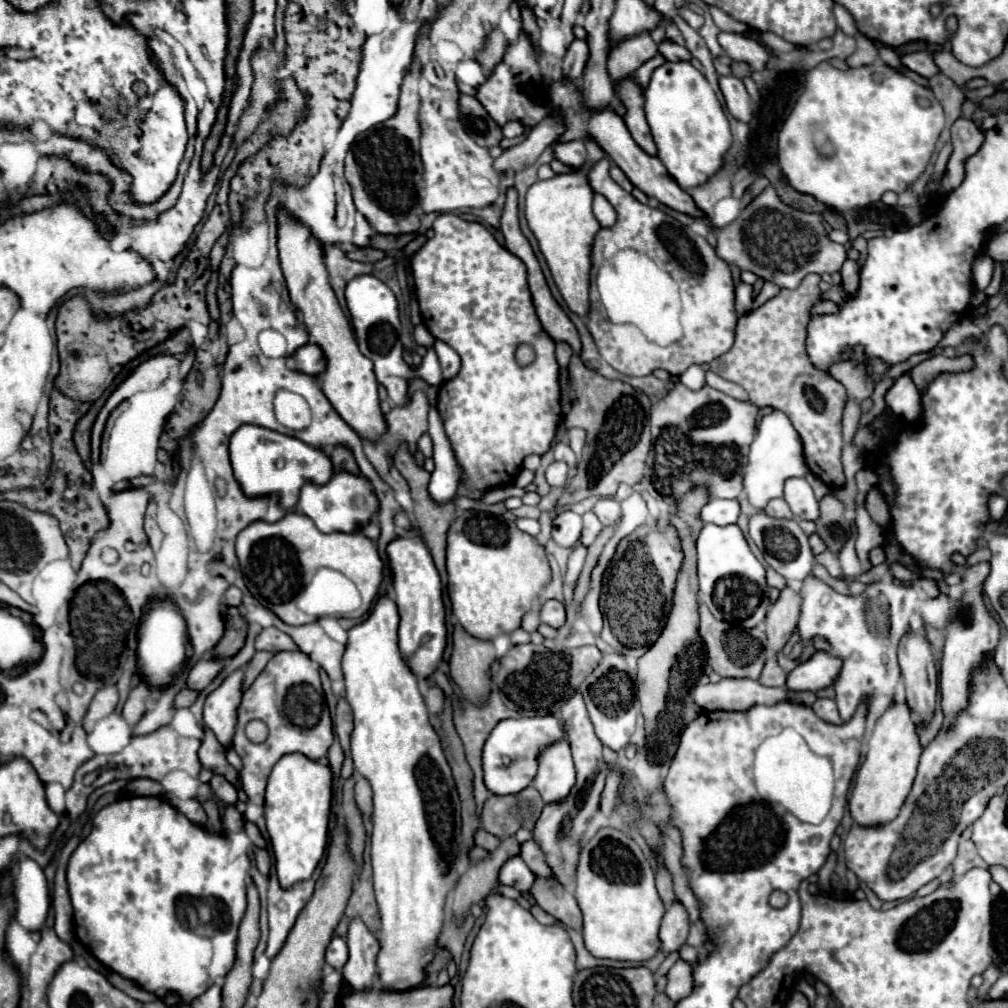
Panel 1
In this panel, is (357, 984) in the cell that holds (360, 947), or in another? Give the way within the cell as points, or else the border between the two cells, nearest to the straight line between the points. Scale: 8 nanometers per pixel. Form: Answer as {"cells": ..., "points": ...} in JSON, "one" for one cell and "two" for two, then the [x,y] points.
{"cells":"one","points":[[359,965]]}

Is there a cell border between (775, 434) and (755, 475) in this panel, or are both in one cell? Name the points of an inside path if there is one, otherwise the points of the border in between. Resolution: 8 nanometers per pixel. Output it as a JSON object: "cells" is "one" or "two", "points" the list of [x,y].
{"cells":"one","points":[[771,455]]}

